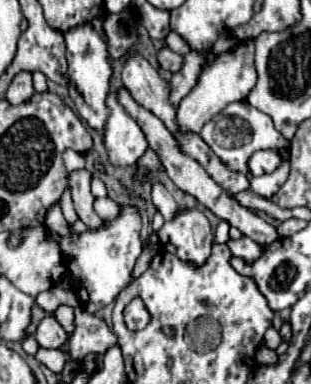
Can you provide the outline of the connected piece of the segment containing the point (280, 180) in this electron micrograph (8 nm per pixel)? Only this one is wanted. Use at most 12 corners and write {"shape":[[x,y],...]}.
{"shape":[[290,157],[276,171],[250,177],[250,189],[270,199],[290,175]]}

